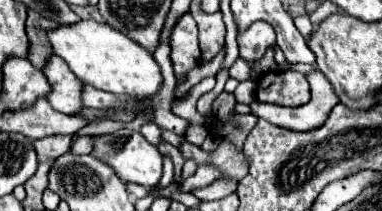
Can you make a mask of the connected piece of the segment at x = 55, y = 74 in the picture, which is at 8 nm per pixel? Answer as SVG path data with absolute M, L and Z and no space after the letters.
M51 55L45 61L43 73L51 85L51 91L47 95L47 101L51 103L51 107L65 115L77 113L83 107L83 103L81 103L81 85L83 83L79 79L75 79L75 75L69 71L67 63L61 57Z

